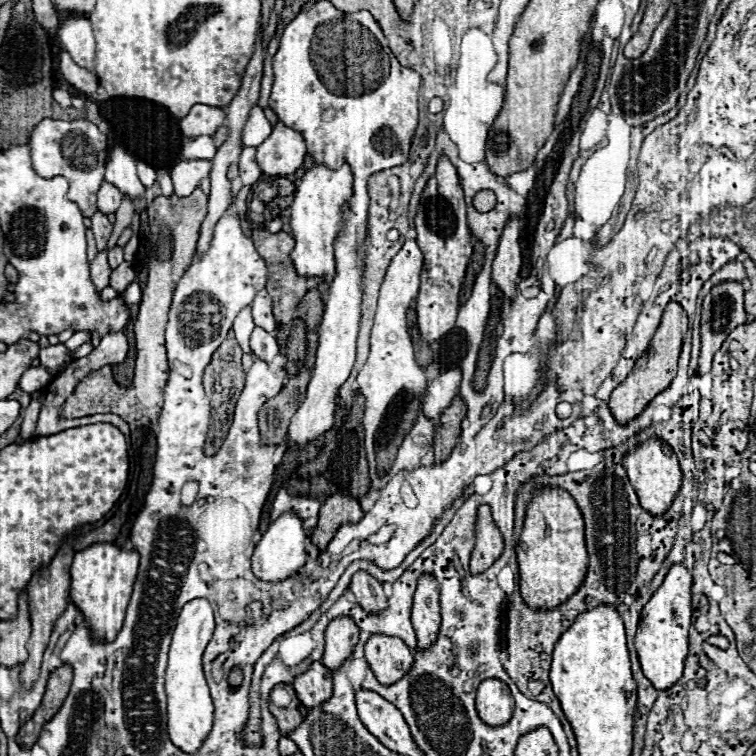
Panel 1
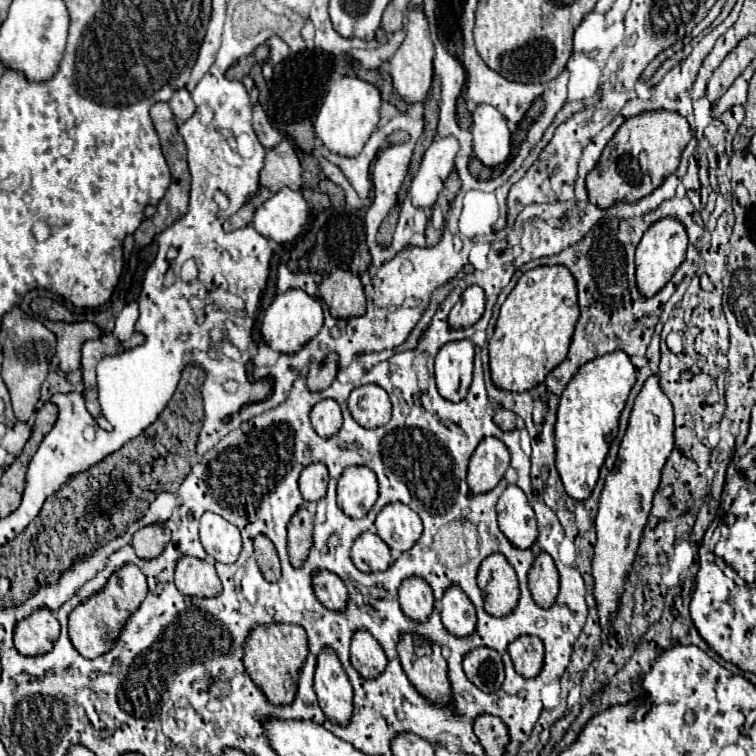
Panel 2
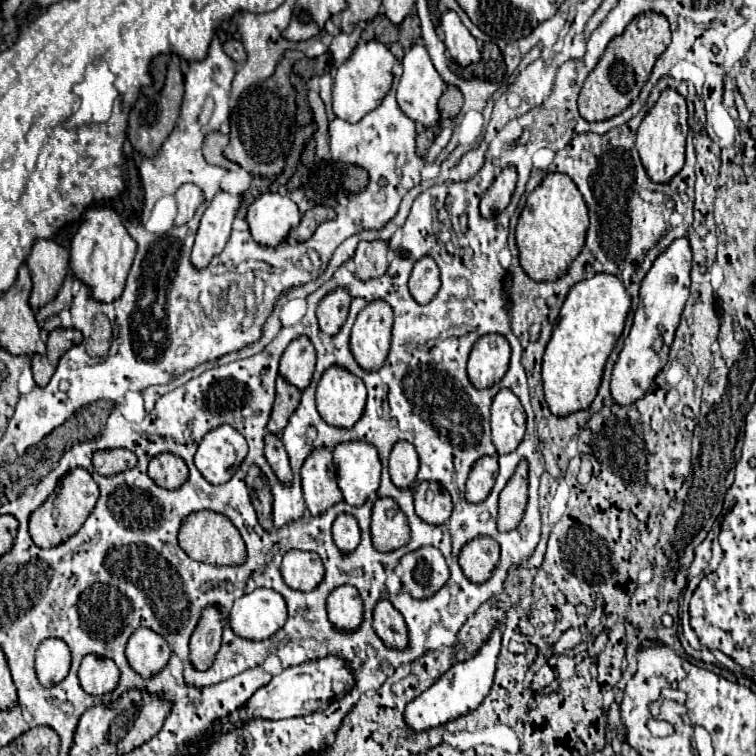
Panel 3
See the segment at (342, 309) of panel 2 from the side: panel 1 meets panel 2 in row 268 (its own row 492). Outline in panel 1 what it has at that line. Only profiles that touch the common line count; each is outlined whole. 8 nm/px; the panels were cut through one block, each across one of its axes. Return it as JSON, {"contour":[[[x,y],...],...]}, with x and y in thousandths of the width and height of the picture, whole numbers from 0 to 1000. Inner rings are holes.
{"contour":[[[447,651],[447,653],[442,653],[442,656],[429,661],[429,667],[423,672],[421,693],[418,693],[410,714],[423,728],[429,728],[434,722],[434,717],[439,714],[439,709],[447,701],[450,693],[455,693],[455,690],[474,690],[479,683],[481,683],[481,677],[479,677],[474,661]]]}

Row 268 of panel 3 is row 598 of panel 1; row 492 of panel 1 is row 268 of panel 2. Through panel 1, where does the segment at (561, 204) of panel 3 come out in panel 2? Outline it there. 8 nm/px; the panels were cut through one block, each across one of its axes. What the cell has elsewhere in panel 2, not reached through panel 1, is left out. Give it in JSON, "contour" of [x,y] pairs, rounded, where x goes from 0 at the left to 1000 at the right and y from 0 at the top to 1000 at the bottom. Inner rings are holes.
{"contour":[[[712,352],[693,360],[664,402],[646,455],[653,508],[675,519],[693,519],[714,508],[749,474],[765,418],[762,370],[749,352]]]}

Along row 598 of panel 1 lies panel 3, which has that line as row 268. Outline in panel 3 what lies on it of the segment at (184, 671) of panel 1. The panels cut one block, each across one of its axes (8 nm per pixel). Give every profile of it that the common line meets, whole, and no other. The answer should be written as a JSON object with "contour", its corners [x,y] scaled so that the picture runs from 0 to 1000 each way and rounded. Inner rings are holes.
{"contour":[[[291,251],[275,270],[265,291],[259,320],[251,336],[251,347],[254,352],[259,352],[259,357],[272,354],[275,347],[286,336],[291,336],[294,328],[299,325],[315,272],[317,272],[317,259],[302,257],[296,251]]]}

